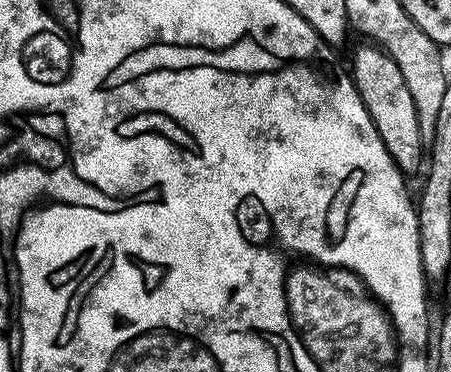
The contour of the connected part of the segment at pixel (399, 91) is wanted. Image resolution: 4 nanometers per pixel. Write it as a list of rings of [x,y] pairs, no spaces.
[[[363,44],[367,45],[361,46],[353,55],[351,81],[355,87],[356,96],[363,102],[364,109],[374,124],[374,129],[377,130],[399,172],[410,177],[420,169],[421,157],[423,155],[424,158],[425,155],[412,96],[393,57],[374,44]]]

